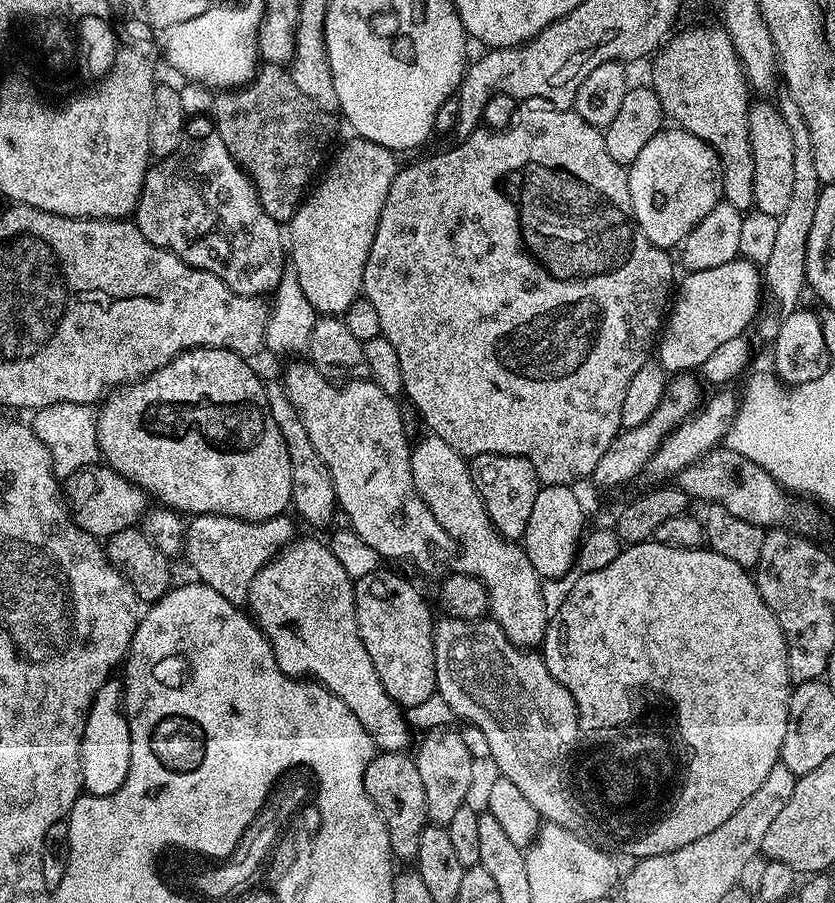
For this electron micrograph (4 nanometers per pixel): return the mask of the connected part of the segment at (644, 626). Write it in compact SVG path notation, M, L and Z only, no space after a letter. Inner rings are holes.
M655 542L629 544L603 570L594 570L577 575L568 597L551 613L548 627L544 629L542 655L546 662L546 670L554 674L566 690L574 698L574 702L584 712L584 724L608 724L608 720L620 720L620 680L648 680L648 676L660 676L664 684L672 684L672 696L680 704L680 724L684 724L684 736L688 736L688 744L696 748L696 760L692 760L692 776L688 776L688 788L684 788L684 796L680 796L680 804L676 804L676 812L652 832L652 844L636 844L632 852L636 852L636 862L655 855L670 854L682 849L690 843L698 841L706 834L711 834L748 798L766 782L766 774L774 770L782 750L782 738L786 738L786 722L788 721L788 699L792 697L793 682L788 677L788 647L782 634L782 626L778 626L778 618L766 606L762 594L758 590L753 573L747 568L738 566L738 562L730 562L730 558L722 558L722 554L705 546L702 548L675 548Z

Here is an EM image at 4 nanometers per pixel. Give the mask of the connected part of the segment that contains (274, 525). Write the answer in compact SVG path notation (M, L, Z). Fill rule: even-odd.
M218 514L193 516L184 530L183 559L188 559L193 570L200 575L197 576L199 583L210 586L210 590L218 590L226 602L243 605L248 598L250 582L254 582L254 574L258 574L258 570L270 563L297 535L291 519L293 517L288 514L262 522Z

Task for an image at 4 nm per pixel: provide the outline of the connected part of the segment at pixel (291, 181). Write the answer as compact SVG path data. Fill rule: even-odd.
M265 63L248 83L238 88L217 91L213 96L216 97L212 100L210 116L216 133L222 142L226 142L226 150L230 150L230 154L251 178L258 202L262 202L262 210L266 210L266 214L278 222L291 221L292 215L300 208L300 201L329 159L328 147L336 136L333 113L314 106L314 102L310 102L310 98L306 98L306 94L294 86L291 71L278 64Z

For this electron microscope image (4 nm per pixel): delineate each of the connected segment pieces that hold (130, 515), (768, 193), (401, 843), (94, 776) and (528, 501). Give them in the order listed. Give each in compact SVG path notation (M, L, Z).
M107 466L83 468L66 480L66 507L72 513L72 520L86 530L86 534L97 538L107 538L118 534L118 530L137 527L149 504L143 488Z
M756 102L748 110L748 133L750 150L754 158L754 198L755 211L764 215L780 217L790 203L794 187L794 138L780 116L779 111L768 102Z
M407 751L380 752L373 755L366 766L364 785L366 794L370 794L374 806L380 811L380 817L384 819L393 857L397 861L415 861L422 830L429 823L426 790L422 787L422 777L418 775L415 759Z
M110 678L96 691L87 712L80 740L80 776L83 789L94 796L108 796L118 790L129 773L130 736L127 715L123 712L123 683Z
M478 454L471 457L470 467L472 481L482 498L490 522L506 539L519 541L526 530L526 522L530 522L534 498L538 498L538 490L542 486L534 466L521 456Z

